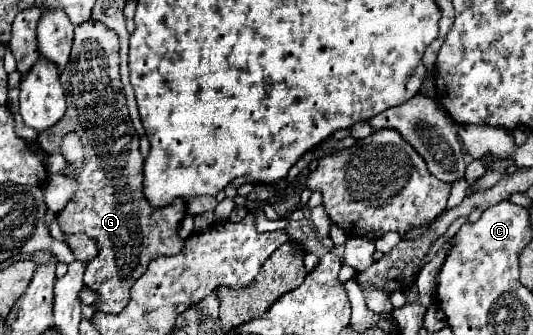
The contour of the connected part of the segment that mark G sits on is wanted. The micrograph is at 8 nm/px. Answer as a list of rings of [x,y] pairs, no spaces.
[[[85,21],[79,27],[75,27],[75,39],[69,63],[65,71],[61,73],[61,85],[65,89],[67,97],[67,113],[59,121],[59,125],[39,133],[37,143],[47,153],[57,153],[61,137],[69,131],[75,131],[81,137],[81,143],[85,147],[85,165],[83,169],[75,171],[75,179],[79,181],[79,189],[75,197],[67,203],[63,211],[57,213],[57,223],[63,233],[87,233],[93,237],[99,245],[99,255],[87,263],[85,271],[85,285],[99,293],[99,305],[97,309],[103,313],[119,313],[127,301],[129,301],[129,289],[131,285],[147,271],[149,263],[161,255],[177,255],[185,239],[177,235],[179,223],[185,217],[185,201],[177,197],[171,205],[165,207],[153,207],[143,193],[143,157],[139,153],[139,135],[133,129],[127,105],[125,105],[125,93],[119,77],[119,39],[117,33],[109,27],[105,27],[99,21]]]

